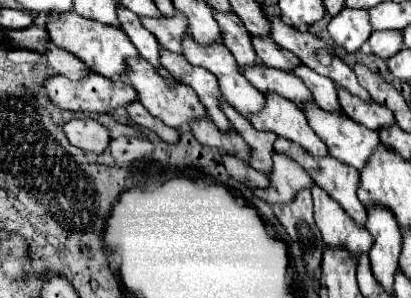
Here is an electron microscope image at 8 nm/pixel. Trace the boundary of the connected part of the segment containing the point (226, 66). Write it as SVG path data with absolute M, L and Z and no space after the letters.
M187 33L185 39L181 41L183 49L181 53L185 55L185 59L191 63L191 65L199 65L199 67L205 67L209 69L215 77L217 77L217 83L219 83L219 91L223 95L223 99L227 103L231 103L243 117L251 115L251 113L257 113L263 105L265 105L265 97L239 73L237 69L237 61L233 59L233 55L229 53L229 49L221 43L209 43L209 45L201 45L201 43L195 43L193 37Z

